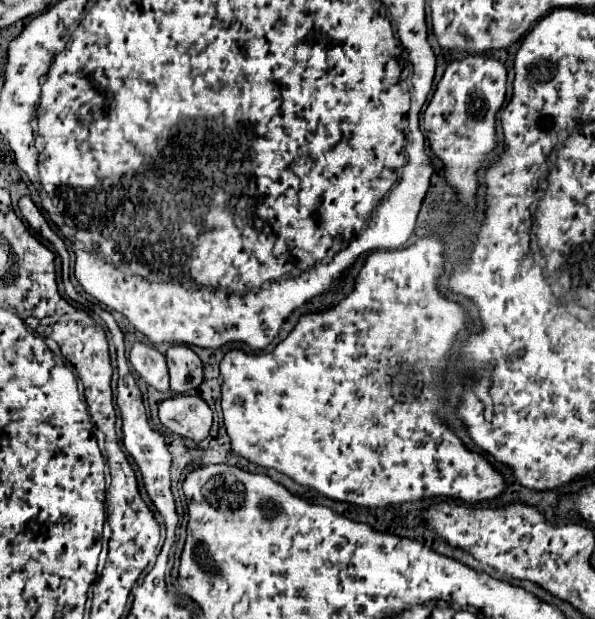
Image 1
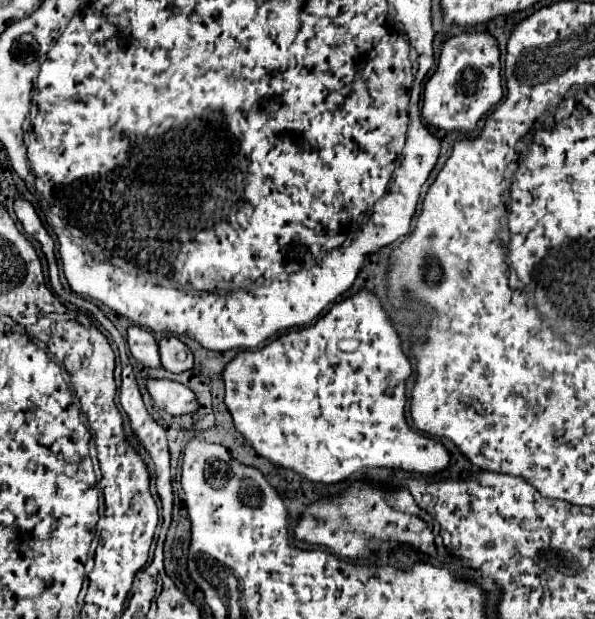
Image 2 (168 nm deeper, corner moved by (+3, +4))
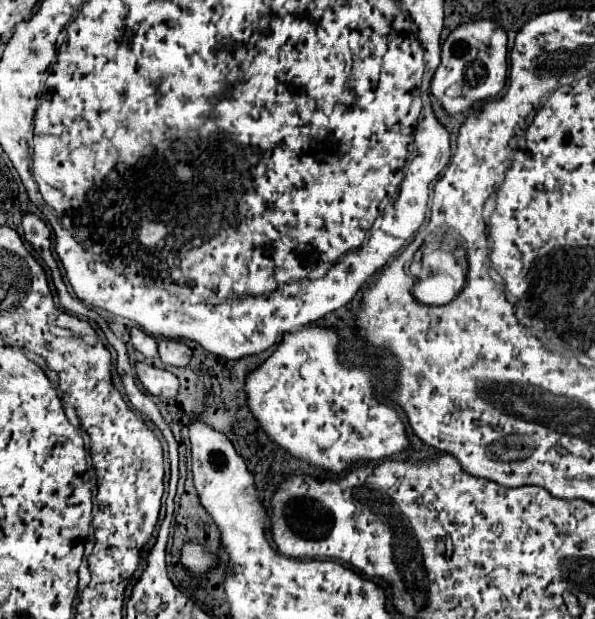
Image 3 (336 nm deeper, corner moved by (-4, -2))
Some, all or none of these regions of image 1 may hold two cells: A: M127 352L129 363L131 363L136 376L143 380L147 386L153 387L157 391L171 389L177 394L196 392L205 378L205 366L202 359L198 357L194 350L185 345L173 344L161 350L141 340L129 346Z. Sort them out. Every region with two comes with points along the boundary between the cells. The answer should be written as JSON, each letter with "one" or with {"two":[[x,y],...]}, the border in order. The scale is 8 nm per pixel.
{"A":{"two":[[164,350],[167,369],[169,388]]}}

